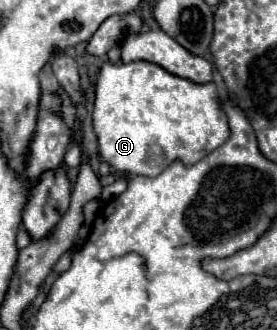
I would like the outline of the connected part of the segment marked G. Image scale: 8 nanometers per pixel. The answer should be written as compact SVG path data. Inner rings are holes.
M105 61L101 65L95 83L93 129L99 153L111 167L145 177L159 175L175 159L193 165L203 151L217 149L229 137L227 115L219 105L215 83L197 85L147 61L127 65Z

